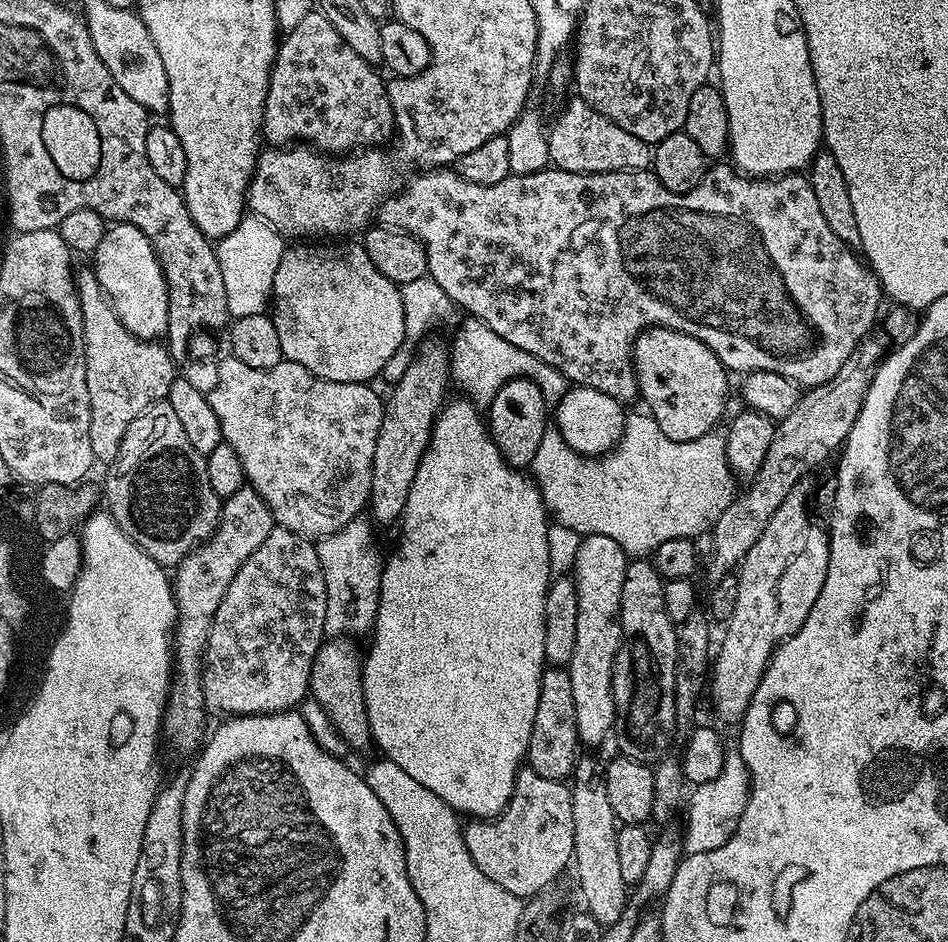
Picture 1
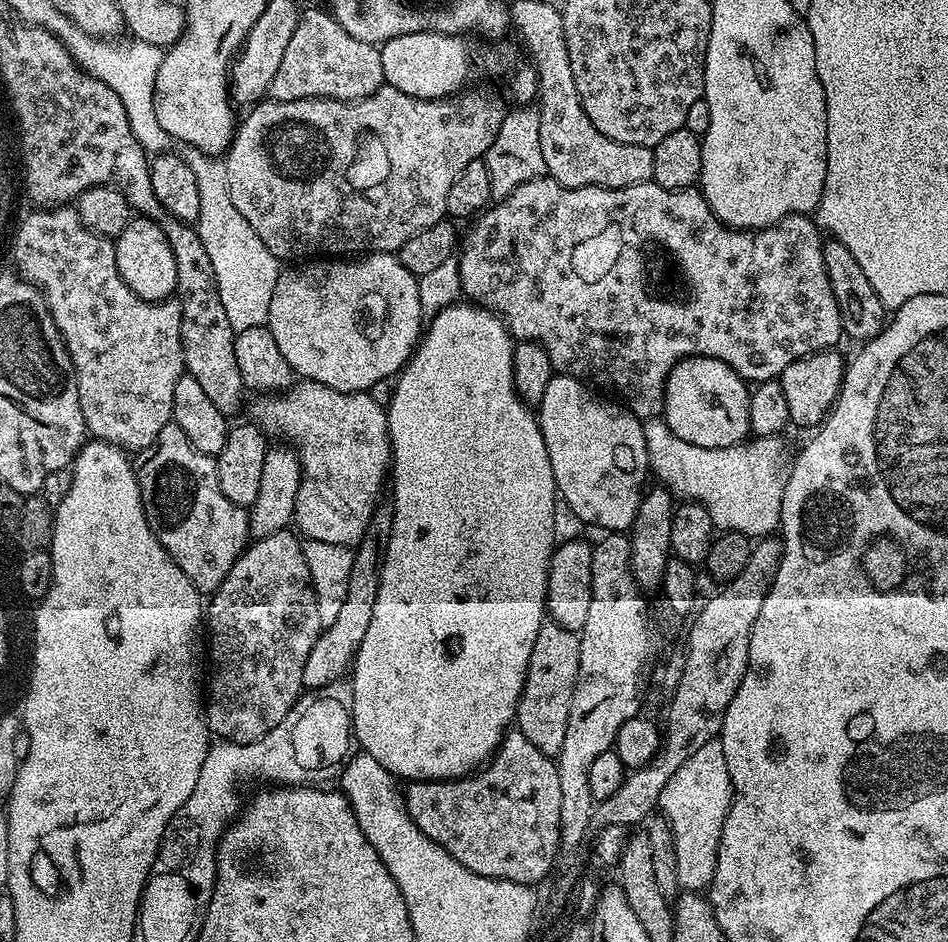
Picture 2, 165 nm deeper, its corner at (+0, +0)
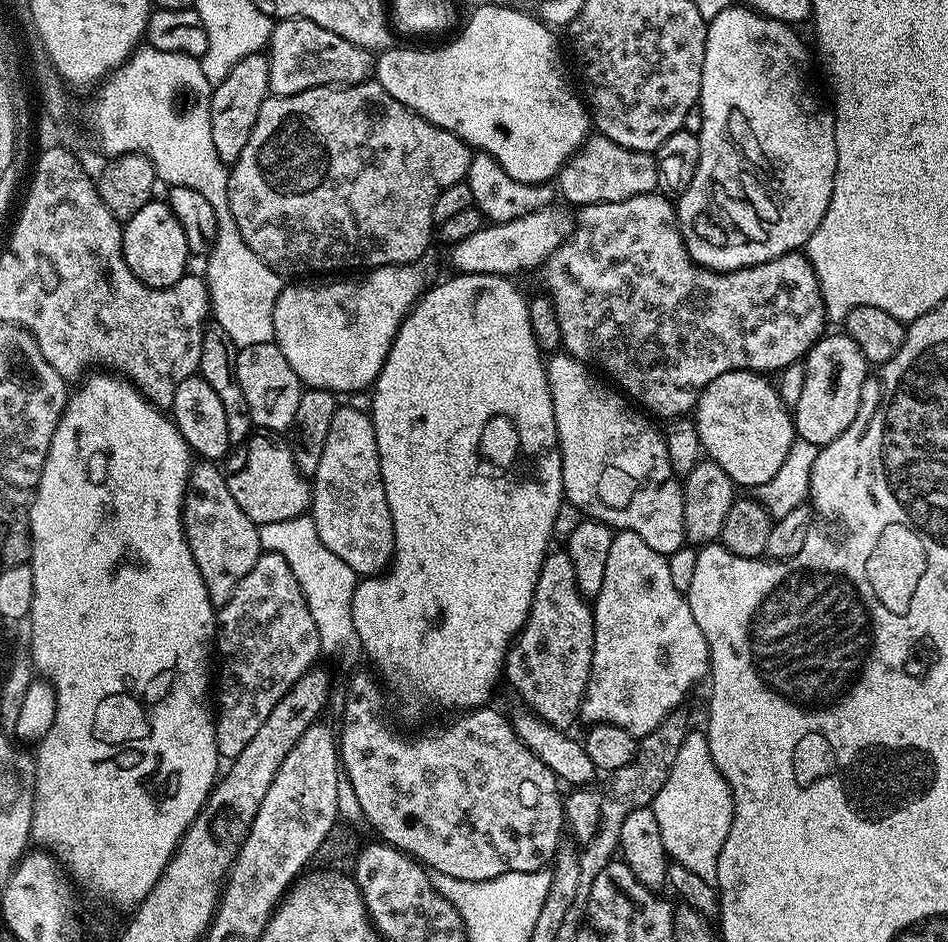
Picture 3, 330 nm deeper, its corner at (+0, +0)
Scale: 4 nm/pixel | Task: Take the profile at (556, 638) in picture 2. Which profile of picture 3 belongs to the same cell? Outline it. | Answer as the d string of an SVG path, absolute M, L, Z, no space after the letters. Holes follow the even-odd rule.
M549 551L548 556L542 562L542 570L538 574L538 586L534 590L534 598L526 622L508 647L503 675L512 683L513 690L528 703L525 705L535 716L561 730L571 729L571 724L580 720L580 707L588 689L588 679L592 673L592 659L594 658L592 610L593 605L578 590L567 551Z

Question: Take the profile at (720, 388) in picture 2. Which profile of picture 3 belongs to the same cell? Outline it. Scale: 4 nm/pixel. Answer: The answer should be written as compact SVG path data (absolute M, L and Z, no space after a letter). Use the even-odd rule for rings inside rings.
M727 372L718 378L714 378L714 382L707 384L696 397L694 419L703 455L707 459L714 461L718 466L722 466L722 470L726 470L726 474L730 474L732 483L741 489L752 488L752 490L759 490L766 482L770 482L770 478L774 478L774 474L778 474L778 470L782 470L782 462L786 462L786 458L790 454L790 446L798 439L793 413L782 402L780 395L776 393L775 383L767 375L758 372Z

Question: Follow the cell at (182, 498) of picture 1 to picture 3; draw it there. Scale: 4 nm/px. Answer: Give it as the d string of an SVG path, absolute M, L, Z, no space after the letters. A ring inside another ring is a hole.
M200 462L192 469L184 497L184 533L190 554L194 554L194 562L198 562L198 574L202 574L202 582L206 582L210 602L218 610L230 602L230 594L234 594L238 582L250 574L262 549L258 525L242 514L238 502L230 495L227 475L216 468L219 467L215 463Z

